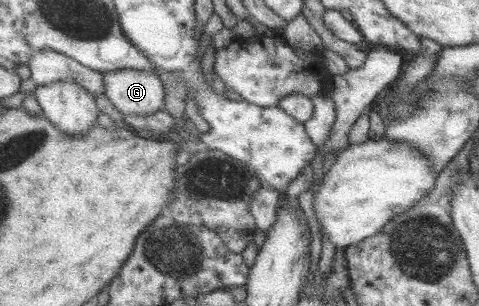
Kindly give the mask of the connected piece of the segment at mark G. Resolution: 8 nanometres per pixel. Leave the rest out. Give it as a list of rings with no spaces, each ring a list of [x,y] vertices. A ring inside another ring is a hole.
[[[124,70],[103,75],[106,77],[105,95],[122,115],[146,116],[164,109],[166,91],[159,74]]]

